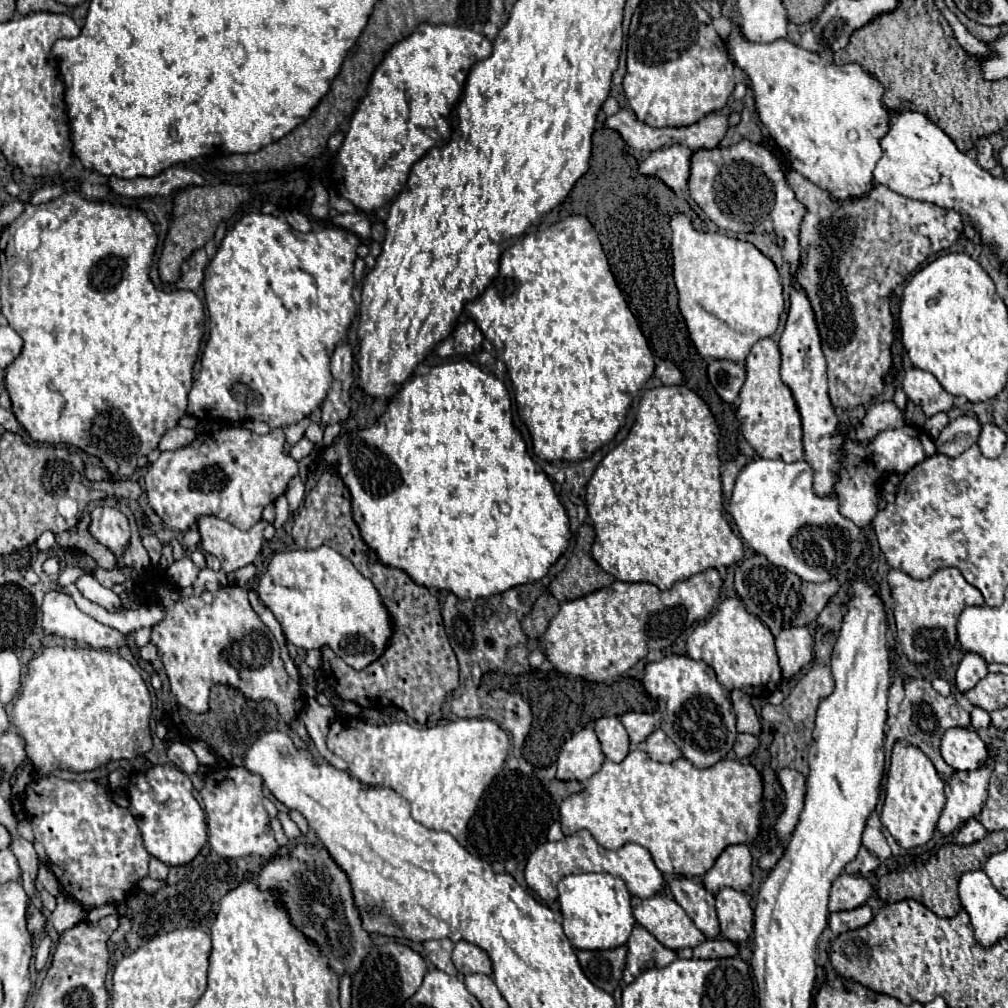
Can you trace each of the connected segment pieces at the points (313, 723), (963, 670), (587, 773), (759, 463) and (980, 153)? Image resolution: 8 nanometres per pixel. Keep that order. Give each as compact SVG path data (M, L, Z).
M307 699L305 707L299 715L317 747L317 751L326 759L331 765L339 767L339 769L347 769L347 763L338 756L335 756L326 745L327 733L329 733L329 725L335 719L333 707L321 707L315 699Z
M965 653L963 661L959 663L959 669L957 669L957 689L961 693L973 689L979 679L983 679L987 675L987 663L975 655L975 653Z
M591 727L575 733L559 751L557 759L557 779L585 781L595 775L605 761L601 743Z
M755 459L747 463L739 473L727 513L733 517L741 533L741 539L749 545L749 549L755 551L757 555L767 557L769 563L789 569L791 573L799 575L803 581L823 583L835 577L839 579L839 583L845 583L847 575L855 571L855 559L863 551L865 537L859 531L859 527L855 527L855 523L851 523L839 513L837 499L817 497L811 491L811 483L813 483L813 471L805 461L785 463L773 459Z
M983 137L977 141L977 163L983 167L983 169L993 169L997 165L997 159L995 159L995 153L993 153L993 147L991 143Z

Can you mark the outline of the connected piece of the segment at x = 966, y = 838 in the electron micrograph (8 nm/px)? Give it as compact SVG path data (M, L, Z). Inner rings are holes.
M969 819L965 823L965 827L959 831L959 835L955 837L955 843L959 843L959 845L971 845L971 843L983 839L985 835L987 835L987 829L977 819Z

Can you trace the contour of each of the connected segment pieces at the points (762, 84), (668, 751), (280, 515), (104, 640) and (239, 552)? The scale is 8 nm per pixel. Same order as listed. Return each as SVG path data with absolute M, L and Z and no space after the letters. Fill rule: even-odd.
M735 29L729 33L725 45L733 63L749 75L759 119L769 129L777 145L787 149L791 167L813 185L827 191L833 201L867 197L877 185L873 179L873 169L881 159L879 141L889 133L889 113L883 105L883 85L857 63L835 65L821 59L817 53L803 51L787 39L773 43L751 43L739 29Z
M653 731L643 743L637 745L641 751L645 751L653 761L659 761L659 763L669 763L669 761L675 761L681 757L681 751L675 747L675 743L661 731Z
M281 495L277 499L277 501L275 501L274 505L275 505L276 517L273 526L275 527L275 529L279 529L283 527L283 525L286 523L286 521L290 516L289 503L285 495Z
M63 591L47 593L41 613L45 633L55 633L77 643L87 643L95 649L119 649L125 645L125 637L119 631L105 627L85 615Z
M199 517L197 525L203 549L221 561L222 568L216 573L221 586L226 585L226 581L222 581L222 574L233 573L257 559L261 553L263 529L269 523L259 521L249 531L241 531L219 517ZM221 570L225 573L221 573Z

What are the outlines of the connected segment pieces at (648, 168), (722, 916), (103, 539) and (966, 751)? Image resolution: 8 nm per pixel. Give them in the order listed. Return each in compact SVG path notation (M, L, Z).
M679 145L653 151L653 153L639 165L639 175L657 177L657 179L661 179L667 187L671 187L675 193L679 193L679 191L687 189L691 153L693 153L691 149L679 147Z
M723 887L715 895L715 907L721 933L729 941L739 943L749 939L749 935L753 933L753 909L741 891Z
M95 507L91 511L89 533L101 545L105 545L109 551L113 551L117 557L123 555L123 551L129 547L129 539L131 539L129 519L117 507Z
M951 727L941 737L941 757L957 771L973 771L987 761L987 745L975 731Z

